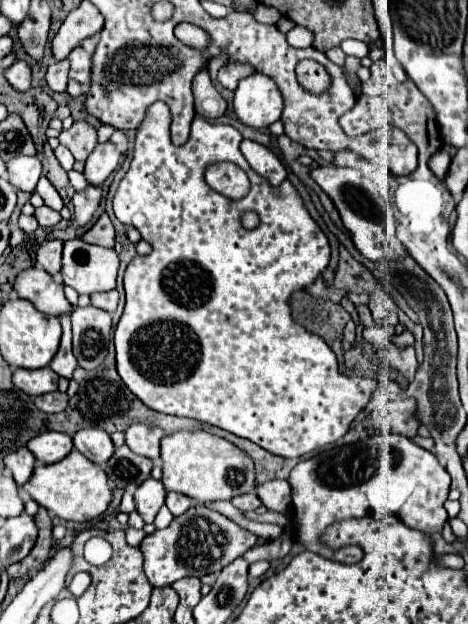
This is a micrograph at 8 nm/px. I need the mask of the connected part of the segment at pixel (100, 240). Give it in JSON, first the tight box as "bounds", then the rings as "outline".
{"bounds":[83,213,115,247],"outline":[[[103,213],[97,223],[83,235],[83,241],[91,245],[101,245],[101,247],[113,247],[115,243],[115,229],[111,225],[111,219],[107,213]]]}

